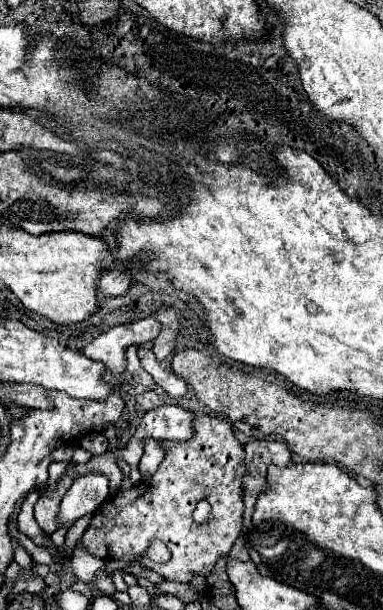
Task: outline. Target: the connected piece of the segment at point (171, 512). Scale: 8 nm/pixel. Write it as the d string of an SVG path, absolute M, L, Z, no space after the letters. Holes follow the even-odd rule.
M197 412L193 428L195 428L195 436L187 442L169 442L169 440L163 442L165 460L161 462L161 466L157 468L157 472L153 476L147 476L143 480L143 484L139 484L139 486L133 486L129 490L123 490L123 492L107 498L95 510L93 520L81 538L85 548L91 554L105 558L105 560L139 556L139 562L143 568L155 570L165 580L175 580L175 582L189 582L193 578L193 574L209 574L213 570L217 558L229 554L229 550L231 550L233 542L237 540L241 526L243 526L243 474L245 474L243 454L245 452L243 452L241 442L235 438L233 426L225 418L215 418L215 416ZM203 496L211 504L211 520L205 526L197 526L193 522L191 514L195 510L195 504ZM153 538L163 540L163 544L169 548L169 552L171 552L169 562L157 564L145 556Z

